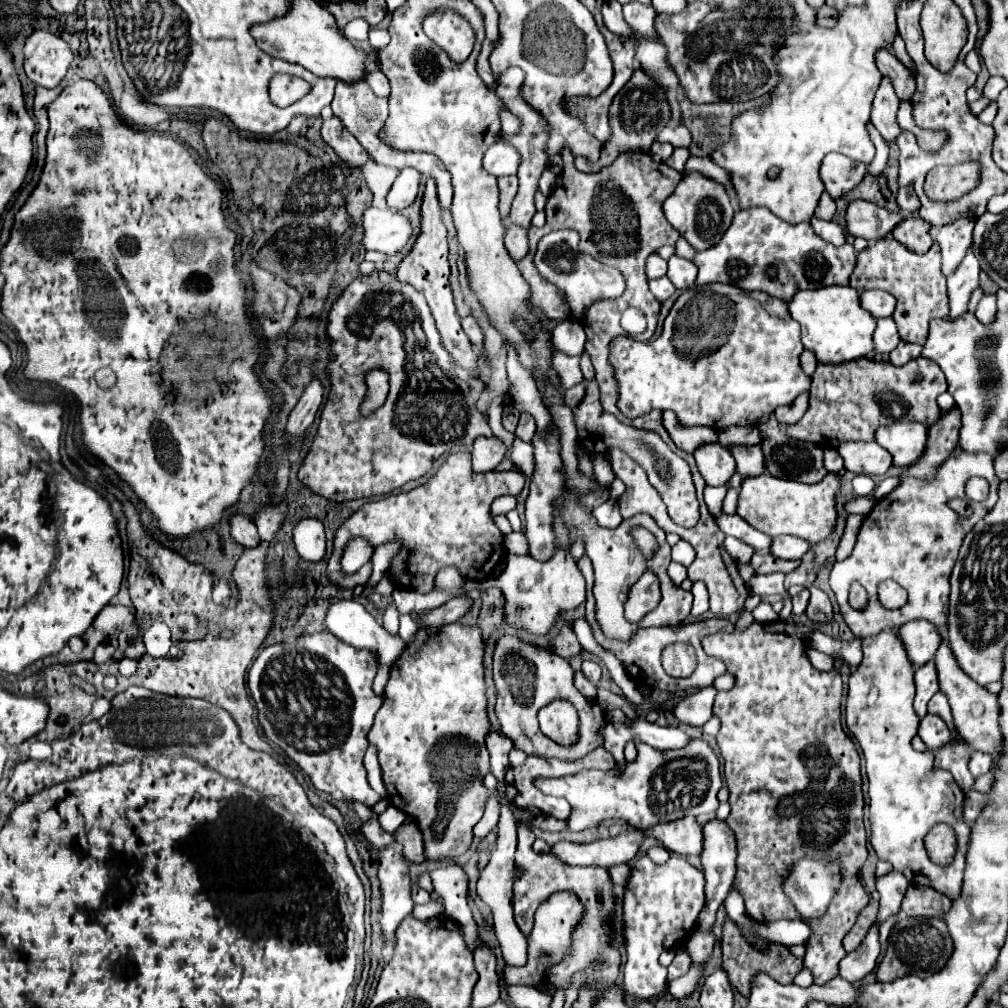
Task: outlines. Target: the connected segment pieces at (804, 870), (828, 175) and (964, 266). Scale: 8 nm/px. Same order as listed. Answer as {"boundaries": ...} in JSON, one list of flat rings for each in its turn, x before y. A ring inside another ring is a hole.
{"boundaries":[[[818,860,796,862,790,876,784,880,784,890,804,918,822,916,826,912,840,886,838,870,838,864]],[[828,154,820,168,826,192,834,200,848,194,854,186,858,186,864,174,866,174,866,164,850,160,844,154]],[[972,246,968,248,964,260,958,264,958,268,948,276,948,296,950,296,950,314,946,318,956,318,964,310,968,310,968,300,972,290,978,286,978,272,980,264,972,252]]]}

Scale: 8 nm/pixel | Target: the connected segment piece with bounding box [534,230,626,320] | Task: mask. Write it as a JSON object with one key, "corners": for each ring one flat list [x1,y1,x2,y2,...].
{"corners":[[572,230,550,232,540,240,534,262,536,262,538,270,542,272,542,276,546,280,550,280,552,284,556,284,564,292,564,296,570,304,572,316,582,320,592,302,604,300,604,298,618,298,626,286,624,286,622,274,616,268,600,264,592,256,582,254,578,250,578,242,580,242,580,236,576,236,576,232,572,232]]}

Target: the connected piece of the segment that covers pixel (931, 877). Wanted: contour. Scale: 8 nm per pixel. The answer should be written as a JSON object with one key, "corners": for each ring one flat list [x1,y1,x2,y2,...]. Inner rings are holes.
{"corners":[[884,630,868,636,862,640,862,650,864,658,848,678,846,726,858,740,866,758,870,782,870,842,878,858,900,870,910,884,932,886,956,900,956,896,960,896,966,844,970,838,970,826,962,818,964,794,958,794,960,788,950,772,934,768,932,752,916,752,910,744,918,734,920,718,912,708,916,692,914,666,908,660,908,652,904,652,904,642,898,632],[936,824,948,824,956,832,956,856,948,868,932,864,924,848,924,836]]}

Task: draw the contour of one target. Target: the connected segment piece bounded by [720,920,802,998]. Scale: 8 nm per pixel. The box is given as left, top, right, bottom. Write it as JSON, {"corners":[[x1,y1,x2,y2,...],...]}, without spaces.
{"corners":[[726,920,726,924,724,924,720,946,722,946,722,954,724,954,724,970,728,972,732,986,744,998,750,996,752,976,756,976,756,972,768,972,768,976,772,976,780,984,792,984,794,976,802,970,802,958,792,956,792,952,786,946,782,946,782,944,770,944,766,950,756,950,750,944,746,944,732,920]]}

